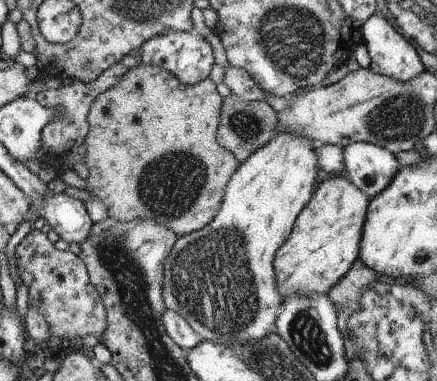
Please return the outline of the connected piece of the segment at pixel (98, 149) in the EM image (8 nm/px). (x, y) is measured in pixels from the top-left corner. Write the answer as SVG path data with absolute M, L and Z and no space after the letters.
M145 64L130 68L127 72L127 77L114 90L99 95L99 99L94 103L94 107L89 115L90 131L88 137L85 139L88 145L86 166L89 171L89 177L86 180L87 189L94 194L94 197L99 197L105 204L109 218L121 220L125 223L129 223L133 219L150 219L174 231L178 238L182 235L203 229L210 221L215 219L215 215L219 213L219 208L227 189L227 182L239 167L235 155L228 149L225 149L225 147L221 147L216 139L216 131L221 119L223 99L224 97L221 97L217 92L216 84L210 78L194 86L183 85L175 77L170 76L165 69Z

